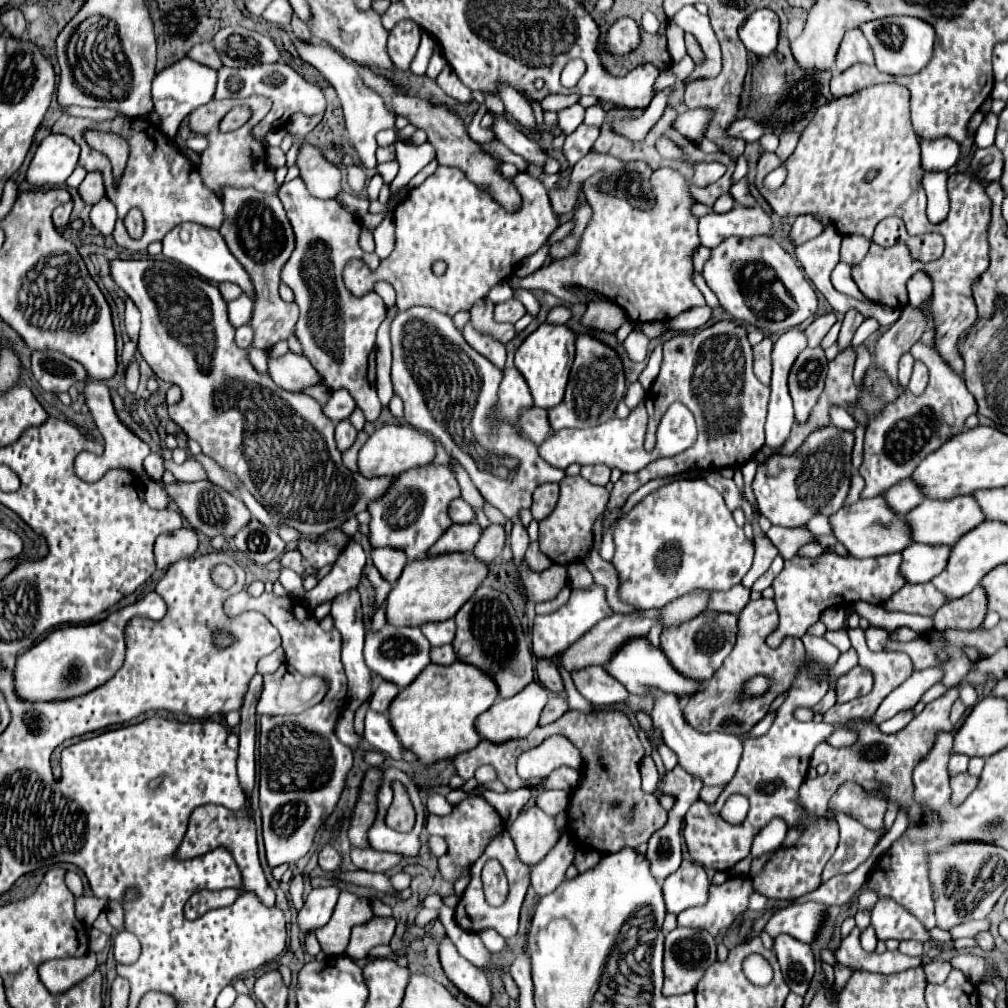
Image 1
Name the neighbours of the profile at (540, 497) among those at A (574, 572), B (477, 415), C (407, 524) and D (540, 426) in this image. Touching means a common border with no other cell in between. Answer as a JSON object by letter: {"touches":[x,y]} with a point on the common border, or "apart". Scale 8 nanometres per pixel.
{"A":"apart","B":{"touches":[537,487]},"C":"apart","D":"apart"}

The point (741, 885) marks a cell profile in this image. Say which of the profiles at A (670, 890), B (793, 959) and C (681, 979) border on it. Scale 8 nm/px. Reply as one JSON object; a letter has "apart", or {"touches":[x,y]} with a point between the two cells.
{"A":{"touches":[697,905]},"B":"apart","C":{"touches":[697,929]}}

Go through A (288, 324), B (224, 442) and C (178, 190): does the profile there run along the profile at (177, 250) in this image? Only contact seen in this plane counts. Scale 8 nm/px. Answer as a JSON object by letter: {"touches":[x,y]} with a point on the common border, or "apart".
{"A":{"touches":[237,261]},"B":{"touches":[192,271]},"C":{"touches":[193,222]}}

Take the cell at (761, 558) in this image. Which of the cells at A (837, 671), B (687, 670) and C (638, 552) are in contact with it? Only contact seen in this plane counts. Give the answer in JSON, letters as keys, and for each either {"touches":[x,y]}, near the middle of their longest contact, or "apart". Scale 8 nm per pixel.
{"A":"apart","B":"apart","C":{"touches":[751,563]}}

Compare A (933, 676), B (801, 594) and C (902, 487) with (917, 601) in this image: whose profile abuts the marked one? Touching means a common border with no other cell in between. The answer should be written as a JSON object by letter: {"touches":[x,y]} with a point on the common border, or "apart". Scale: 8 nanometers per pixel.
{"A":"apart","B":{"touches":[893,593]},"C":"apart"}

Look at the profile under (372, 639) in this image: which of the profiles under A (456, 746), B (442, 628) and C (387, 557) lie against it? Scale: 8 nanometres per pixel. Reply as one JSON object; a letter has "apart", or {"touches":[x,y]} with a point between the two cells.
{"A":{"touches":[415,678]},"B":{"touches":[424,636]},"C":"apart"}

